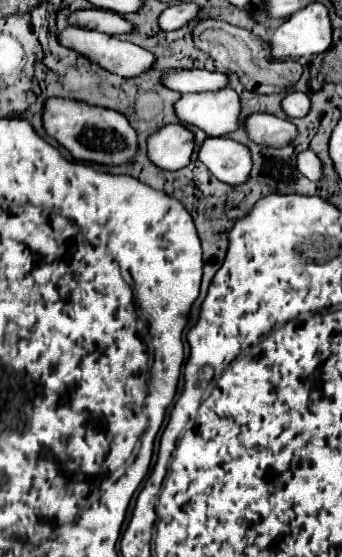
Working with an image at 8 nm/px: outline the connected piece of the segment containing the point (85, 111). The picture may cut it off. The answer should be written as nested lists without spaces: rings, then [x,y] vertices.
[[[50,97],[44,101],[42,125],[50,137],[54,137],[60,145],[64,145],[74,159],[78,161],[94,161],[104,165],[120,165],[132,161],[138,145],[136,145],[136,131],[130,127],[128,119],[112,109],[94,107],[84,101],[64,99],[64,97]]]

